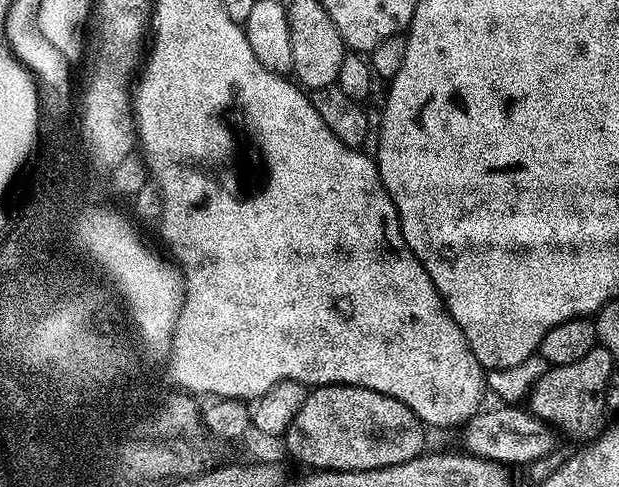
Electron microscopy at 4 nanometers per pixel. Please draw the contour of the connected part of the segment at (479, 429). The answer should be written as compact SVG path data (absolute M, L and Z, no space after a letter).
M485 407L476 415L471 416L467 424L463 425L463 451L467 452L469 456L497 460L500 464L509 466L532 464L535 460L542 459L552 448L553 429L543 424L538 417L532 415L531 411L525 410L523 407L499 407Z

